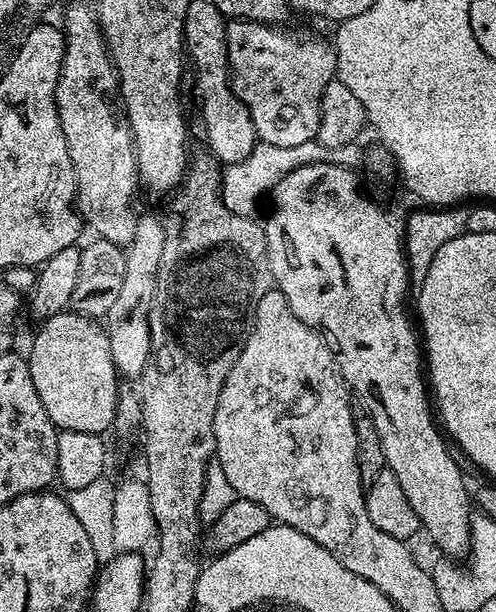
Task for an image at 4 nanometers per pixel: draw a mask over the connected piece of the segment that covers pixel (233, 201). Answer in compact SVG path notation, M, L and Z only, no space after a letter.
M316 139L303 142L303 146L271 146L257 142L242 161L224 165L221 174L221 196L225 205L235 214L256 217L261 199L264 196L266 199L272 193L273 187L299 166L330 164L350 170L360 169L363 164L363 151L361 152L359 145L360 143L354 142L347 146L323 146Z

